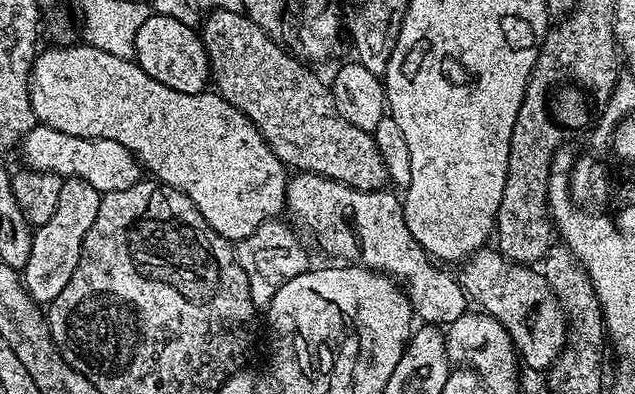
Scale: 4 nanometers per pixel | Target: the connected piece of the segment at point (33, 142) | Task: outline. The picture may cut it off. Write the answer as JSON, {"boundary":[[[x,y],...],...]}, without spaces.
{"boundary":[[[35,125],[23,137],[20,144],[22,159],[31,171],[51,171],[61,175],[63,179],[83,179],[92,185],[92,189],[101,191],[119,191],[132,189],[143,178],[144,168],[138,158],[118,141],[107,139],[89,139],[88,137],[72,137],[72,133],[60,133],[60,129],[52,129],[45,125]]]}

